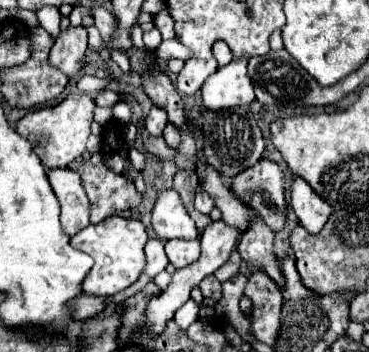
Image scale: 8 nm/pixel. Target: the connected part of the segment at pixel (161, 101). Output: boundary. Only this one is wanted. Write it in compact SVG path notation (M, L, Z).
M150 71L142 73L142 85L146 95L152 99L152 103L160 109L166 109L168 121L174 123L178 129L188 129L188 113L182 105L182 97L170 83L170 77L166 73L160 73L156 77L150 75Z

